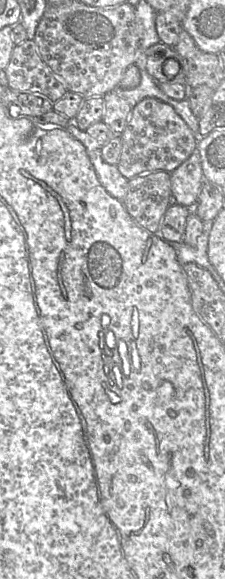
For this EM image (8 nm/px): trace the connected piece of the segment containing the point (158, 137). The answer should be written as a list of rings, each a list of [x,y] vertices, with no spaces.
[[[144,98],[132,107],[120,140],[122,149],[117,168],[129,180],[153,171],[173,172],[196,152],[198,136],[171,105],[157,98]]]

